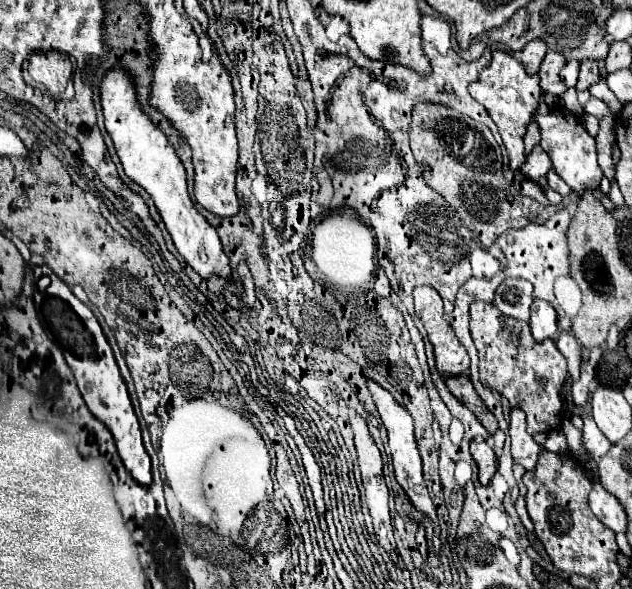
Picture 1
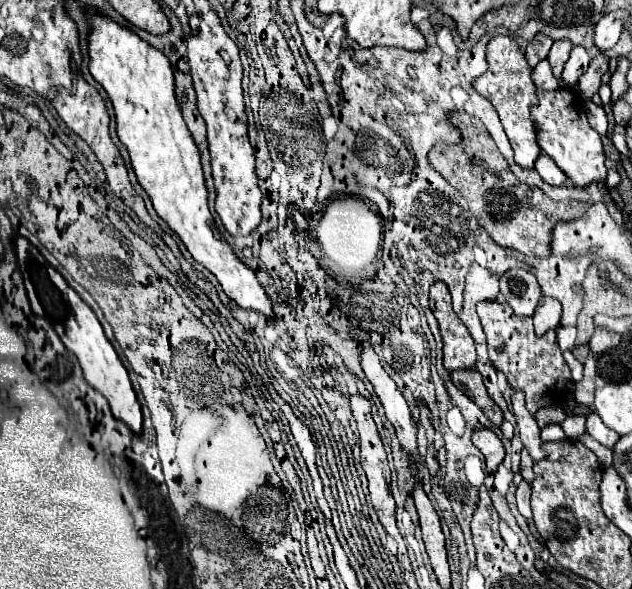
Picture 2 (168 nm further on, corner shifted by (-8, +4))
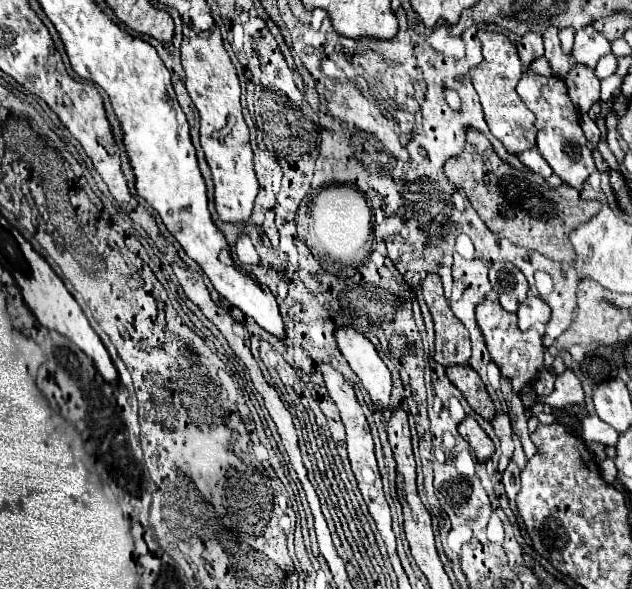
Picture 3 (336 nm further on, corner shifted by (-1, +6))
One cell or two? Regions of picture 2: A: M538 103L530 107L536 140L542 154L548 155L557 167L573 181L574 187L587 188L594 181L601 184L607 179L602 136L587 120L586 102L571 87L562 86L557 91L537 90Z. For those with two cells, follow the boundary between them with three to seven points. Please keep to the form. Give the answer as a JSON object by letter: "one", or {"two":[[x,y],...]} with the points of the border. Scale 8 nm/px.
{"A":"one"}

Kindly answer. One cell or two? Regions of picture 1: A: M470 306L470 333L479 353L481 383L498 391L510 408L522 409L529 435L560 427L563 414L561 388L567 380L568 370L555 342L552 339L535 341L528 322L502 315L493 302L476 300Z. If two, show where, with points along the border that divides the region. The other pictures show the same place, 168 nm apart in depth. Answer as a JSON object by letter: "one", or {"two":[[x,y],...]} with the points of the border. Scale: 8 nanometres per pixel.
{"A":"one"}

